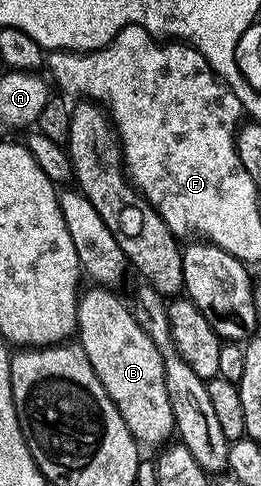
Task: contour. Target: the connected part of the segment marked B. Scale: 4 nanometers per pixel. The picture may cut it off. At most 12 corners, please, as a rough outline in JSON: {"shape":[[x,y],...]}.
{"shape":[[105,286],[77,301],[103,390],[142,445],[175,432],[163,358]]}

